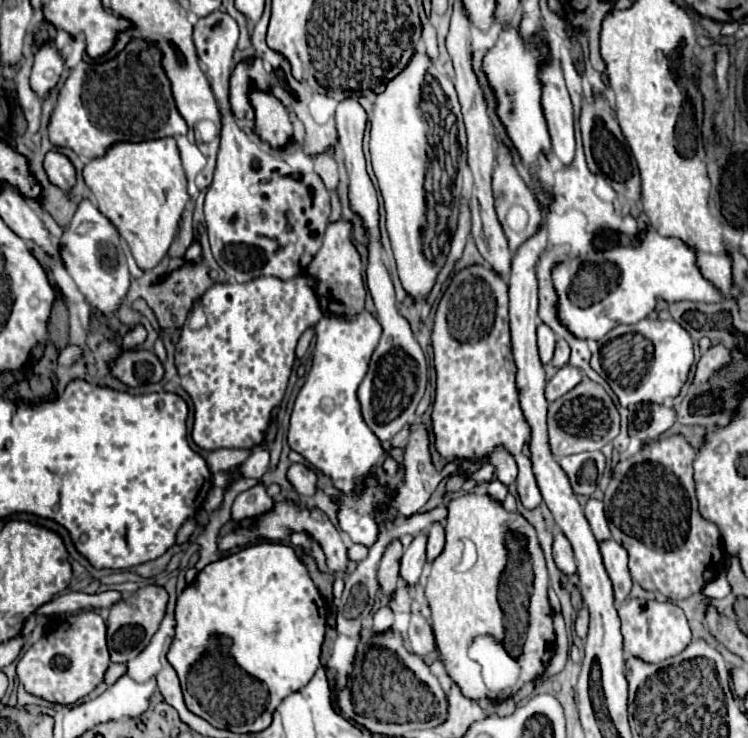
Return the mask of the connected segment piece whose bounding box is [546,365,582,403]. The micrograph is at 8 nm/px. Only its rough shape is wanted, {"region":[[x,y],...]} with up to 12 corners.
{"region":[[572,365],[560,367],[546,385],[548,403],[574,389],[582,375]]}

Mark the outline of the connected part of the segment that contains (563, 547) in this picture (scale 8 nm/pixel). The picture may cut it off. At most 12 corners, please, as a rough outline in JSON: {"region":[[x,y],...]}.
{"region":[[556,531],[554,561],[564,575],[576,573],[574,551],[562,531]]}

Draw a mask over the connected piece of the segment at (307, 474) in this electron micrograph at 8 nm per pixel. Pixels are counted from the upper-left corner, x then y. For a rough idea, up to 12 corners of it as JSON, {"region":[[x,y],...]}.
{"region":[[290,465],[288,479],[298,495],[316,493],[318,475],[306,465]]}

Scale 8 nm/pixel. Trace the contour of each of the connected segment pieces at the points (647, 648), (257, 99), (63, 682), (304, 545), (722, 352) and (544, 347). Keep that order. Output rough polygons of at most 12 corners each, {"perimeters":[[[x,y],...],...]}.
{"perimeters":[[[672,603],[618,607],[624,653],[660,663],[692,641]],[[256,89],[256,135],[274,149],[292,137],[284,105]],[[58,621],[18,661],[24,689],[50,703],[86,697],[110,663],[106,625]],[[296,533],[288,535],[294,547],[304,549],[310,553],[310,539],[306,533]],[[712,345],[696,363],[694,383],[730,363],[724,345]],[[538,325],[538,349],[544,365],[552,361],[556,335]]]}

